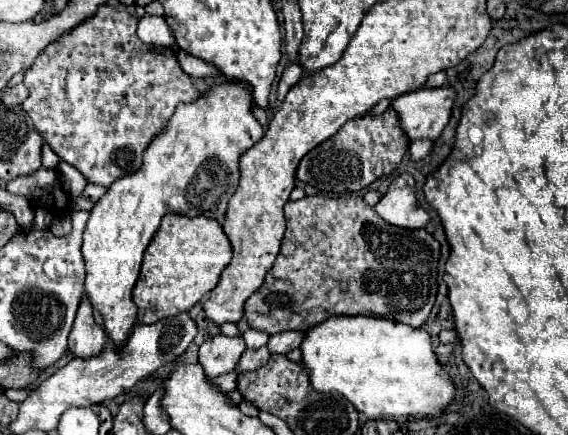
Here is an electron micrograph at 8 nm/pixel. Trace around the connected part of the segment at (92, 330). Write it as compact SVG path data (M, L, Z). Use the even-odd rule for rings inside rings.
M83 296L81 306L77 310L77 318L73 322L71 334L69 334L69 352L75 358L93 358L99 352L103 352L107 344L105 332L101 326L95 324L93 320L93 308L87 302L87 298Z

